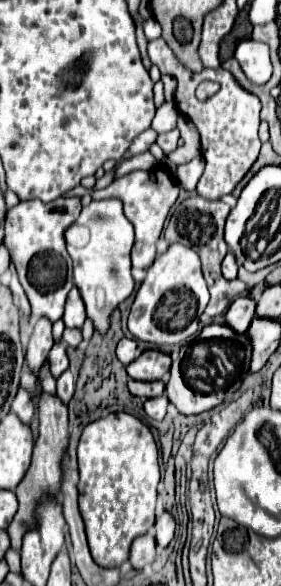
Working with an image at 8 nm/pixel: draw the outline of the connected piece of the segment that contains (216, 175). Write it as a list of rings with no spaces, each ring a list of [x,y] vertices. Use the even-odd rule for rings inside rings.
[[[163,39],[149,41],[149,59],[151,59],[151,63],[155,63],[159,67],[161,73],[173,75],[177,79],[177,93],[175,93],[177,109],[185,117],[189,117],[195,123],[195,127],[199,129],[201,155],[207,165],[205,165],[203,177],[197,183],[197,193],[207,199],[219,199],[223,195],[229,195],[259,155],[261,141],[257,137],[257,129],[261,122],[261,101],[257,99],[257,95],[245,91],[237,83],[237,79],[221,67],[219,69],[203,69],[201,73],[193,75],[189,69],[185,69],[185,67],[181,67],[181,63],[177,63],[173,51],[167,47],[167,43]],[[201,81],[217,81],[221,85],[221,89],[207,103],[199,103],[195,97],[195,89]]]

